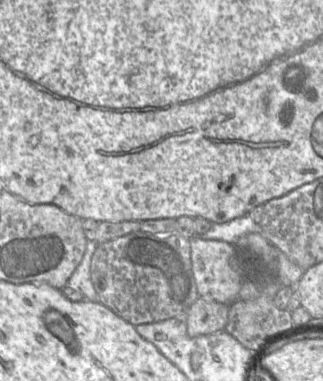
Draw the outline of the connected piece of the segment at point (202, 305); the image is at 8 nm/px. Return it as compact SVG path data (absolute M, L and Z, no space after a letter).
M198 297L187 310L187 333L190 337L224 330L228 322L229 305Z

